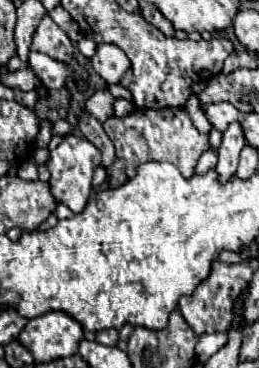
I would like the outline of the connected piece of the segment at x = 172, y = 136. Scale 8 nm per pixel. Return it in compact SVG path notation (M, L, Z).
M163 108L163 110L135 110L123 118L109 118L103 122L105 132L115 144L117 160L109 168L109 186L117 188L129 182L135 174L139 164L155 160L155 162L171 162L179 168L183 178L191 178L195 174L195 166L199 156L209 150L209 138L199 134L193 126L185 108Z

